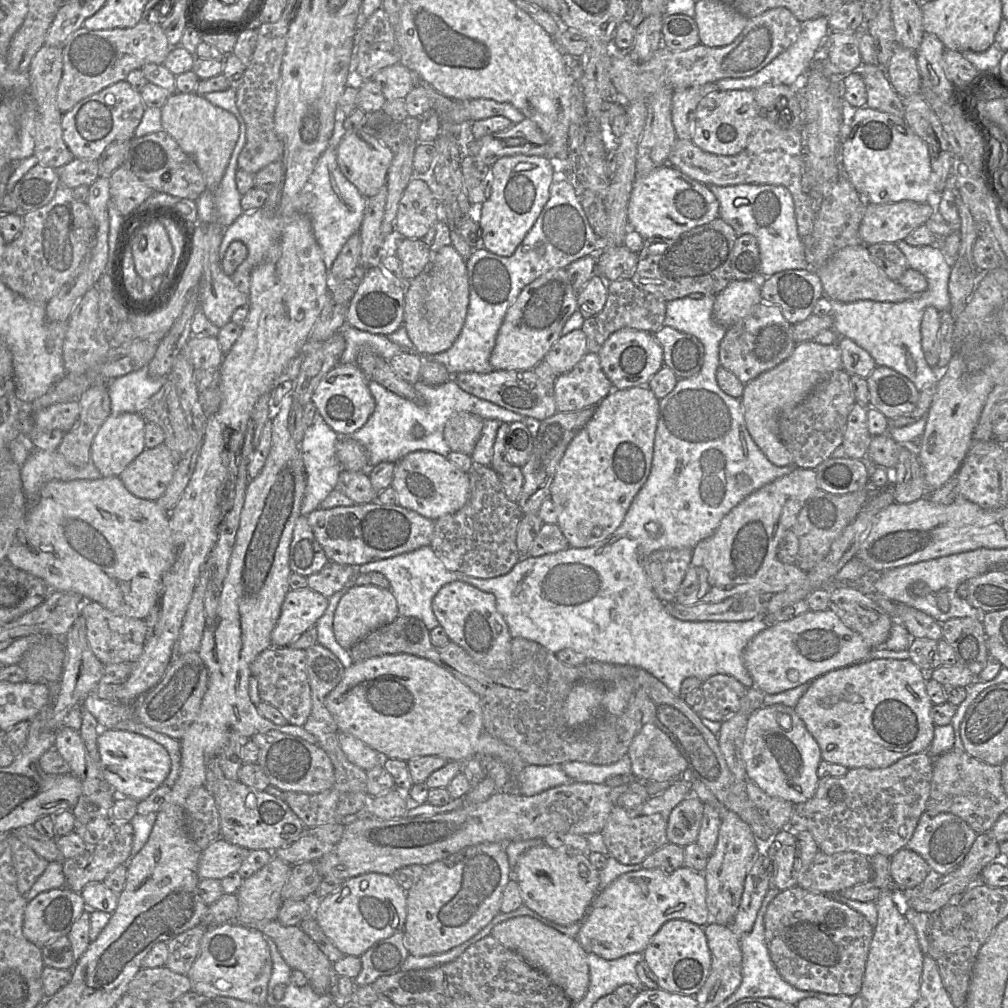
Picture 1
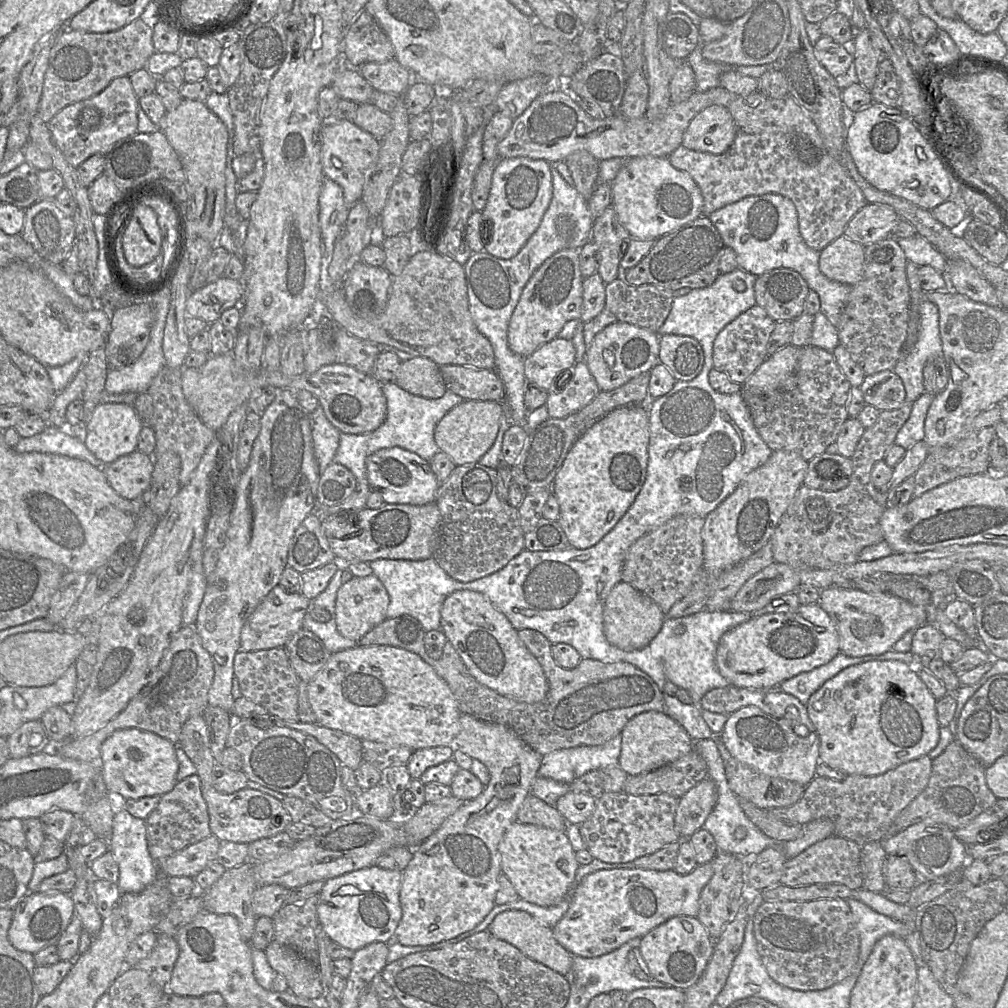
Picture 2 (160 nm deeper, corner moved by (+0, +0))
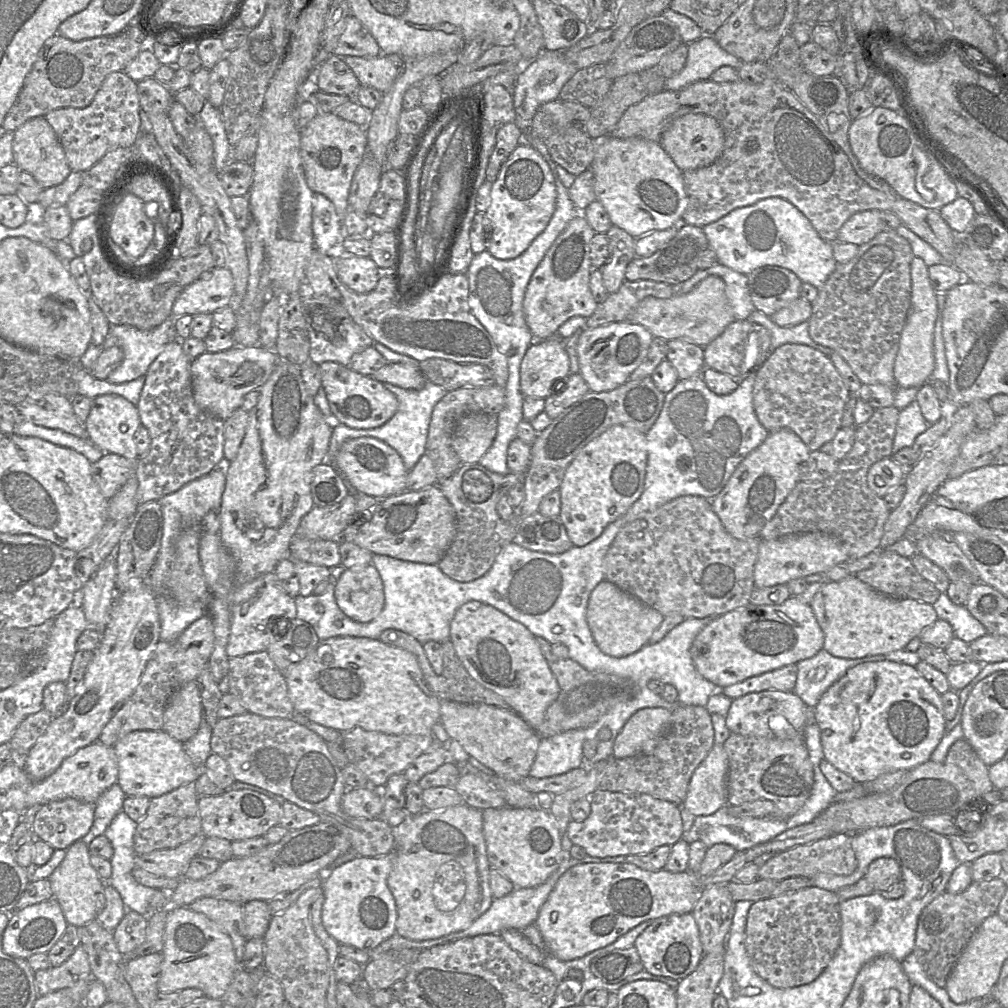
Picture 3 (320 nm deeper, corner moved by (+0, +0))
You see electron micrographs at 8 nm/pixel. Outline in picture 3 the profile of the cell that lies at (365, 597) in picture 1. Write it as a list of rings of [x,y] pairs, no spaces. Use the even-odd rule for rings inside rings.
[[[375,566],[345,569],[336,582],[335,599],[351,620],[368,623],[375,619],[385,604],[383,582]]]

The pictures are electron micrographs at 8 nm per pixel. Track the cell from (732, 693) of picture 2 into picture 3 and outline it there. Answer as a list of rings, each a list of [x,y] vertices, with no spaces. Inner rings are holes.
[[[789,664],[761,675],[748,678],[742,682],[729,685],[723,689],[719,689],[719,691],[732,700],[748,693],[765,690],[794,692],[796,679],[797,664]]]

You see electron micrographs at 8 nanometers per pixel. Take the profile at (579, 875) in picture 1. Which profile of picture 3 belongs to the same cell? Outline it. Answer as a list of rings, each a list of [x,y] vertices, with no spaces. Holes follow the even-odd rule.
[[[488,808],[482,811],[487,858],[515,888],[533,888],[547,880],[569,852],[562,848],[562,835],[550,811],[541,808]]]

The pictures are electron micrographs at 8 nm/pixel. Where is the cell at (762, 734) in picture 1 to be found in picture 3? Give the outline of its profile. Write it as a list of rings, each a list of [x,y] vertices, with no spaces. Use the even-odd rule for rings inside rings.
[[[765,690],[733,699],[725,720],[731,733],[748,737],[772,738],[777,737],[774,731],[780,730],[780,723],[777,719],[772,719],[774,717],[782,717],[794,730],[803,733],[807,721],[807,709],[808,706],[794,692]]]

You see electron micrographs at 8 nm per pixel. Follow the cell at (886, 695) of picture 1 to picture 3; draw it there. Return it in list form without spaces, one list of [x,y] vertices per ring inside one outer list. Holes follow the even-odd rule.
[[[893,661],[865,662],[848,669],[843,677],[832,684],[824,692],[818,704],[813,708],[813,712],[820,729],[824,759],[841,772],[849,775],[856,783],[864,783],[889,772],[899,770],[908,771],[928,761],[931,754],[946,733],[945,725],[947,721],[943,714],[941,695],[927,682],[927,680],[915,669],[915,667]]]

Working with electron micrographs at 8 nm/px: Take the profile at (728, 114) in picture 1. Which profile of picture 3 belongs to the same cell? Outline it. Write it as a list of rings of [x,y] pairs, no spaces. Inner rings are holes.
[[[689,113],[675,119],[663,132],[659,143],[683,172],[712,164],[723,150],[724,132],[713,117],[700,113]]]

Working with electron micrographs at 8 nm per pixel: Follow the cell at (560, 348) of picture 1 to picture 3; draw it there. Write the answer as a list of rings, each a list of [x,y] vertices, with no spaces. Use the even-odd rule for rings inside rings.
[[[554,339],[534,340],[525,352],[520,365],[520,390],[524,397],[545,399],[555,392],[554,384],[562,384],[570,374],[570,360],[564,342]]]

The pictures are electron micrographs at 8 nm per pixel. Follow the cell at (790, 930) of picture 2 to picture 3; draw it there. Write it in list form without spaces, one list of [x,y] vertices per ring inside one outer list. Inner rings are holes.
[[[817,886],[753,902],[745,944],[754,971],[777,988],[797,987],[817,979],[841,941],[840,904],[836,892]]]

